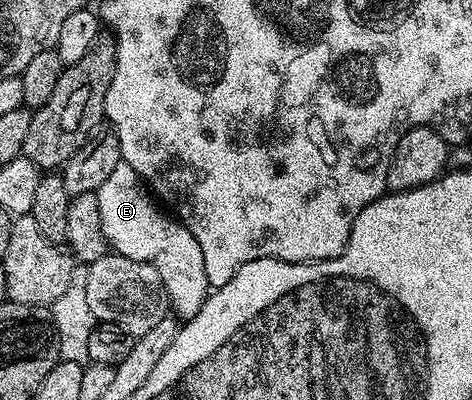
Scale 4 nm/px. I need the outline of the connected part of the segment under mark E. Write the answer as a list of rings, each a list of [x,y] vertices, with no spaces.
[[[118,164],[97,193],[101,226],[107,245],[117,255],[156,266],[175,317],[189,318],[196,315],[212,291],[208,273],[204,271],[204,253],[200,250],[200,242],[192,238],[181,220],[170,214],[165,216],[154,205],[155,197],[138,177],[136,170],[132,170],[132,166]]]

